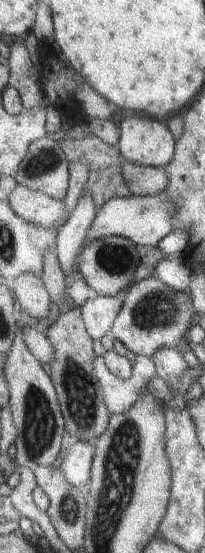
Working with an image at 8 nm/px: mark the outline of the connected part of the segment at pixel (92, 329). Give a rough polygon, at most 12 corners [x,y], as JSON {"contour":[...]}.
{"contour":[[127,292],[82,307],[92,338],[111,335]]}

